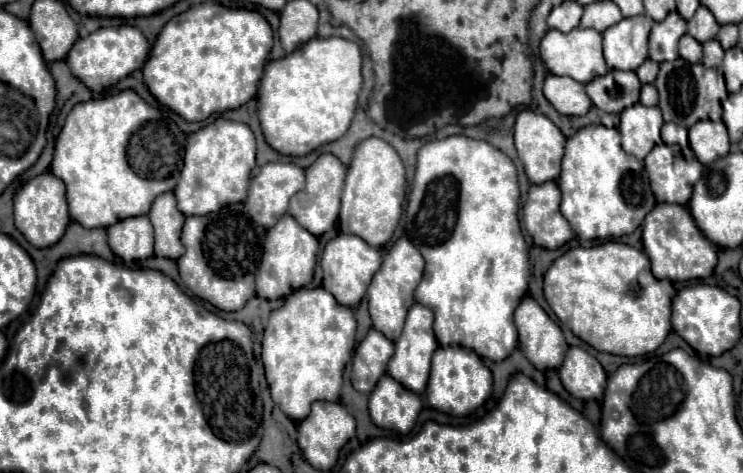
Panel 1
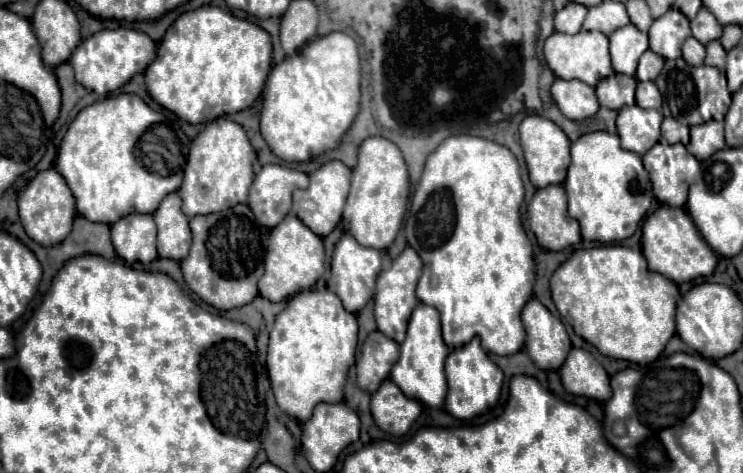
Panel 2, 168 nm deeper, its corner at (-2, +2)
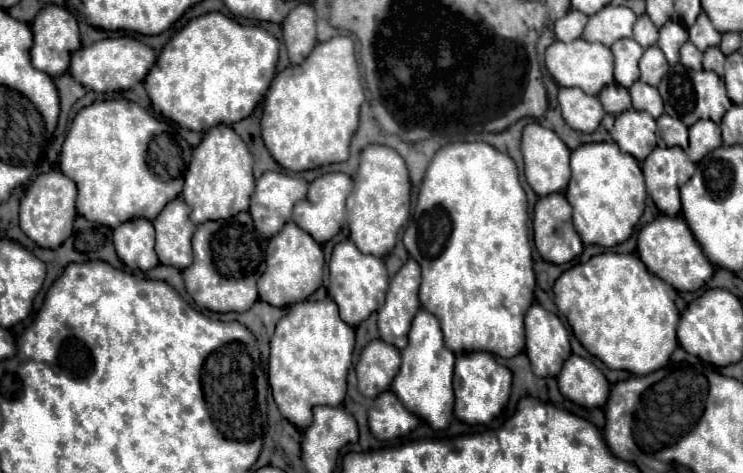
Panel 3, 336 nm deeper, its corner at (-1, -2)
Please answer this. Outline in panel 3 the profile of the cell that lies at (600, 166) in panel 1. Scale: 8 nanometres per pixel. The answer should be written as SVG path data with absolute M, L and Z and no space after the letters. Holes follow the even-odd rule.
M615 142L583 144L571 152L571 184L567 200L573 208L573 224L583 244L599 244L605 248L623 244L637 226L645 208L645 180L639 162L619 150Z

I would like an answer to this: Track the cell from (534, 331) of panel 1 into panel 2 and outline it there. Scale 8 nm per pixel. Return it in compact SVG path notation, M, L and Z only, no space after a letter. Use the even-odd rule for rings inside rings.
M536 298L524 306L520 316L526 328L526 352L534 366L540 370L558 370L572 348L560 318L552 316Z

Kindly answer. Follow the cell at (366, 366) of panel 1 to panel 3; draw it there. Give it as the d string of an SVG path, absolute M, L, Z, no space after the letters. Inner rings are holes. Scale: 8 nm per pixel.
M371 340L355 366L359 392L367 398L375 398L381 392L389 390L391 380L395 378L401 364L401 354L395 346L383 340Z

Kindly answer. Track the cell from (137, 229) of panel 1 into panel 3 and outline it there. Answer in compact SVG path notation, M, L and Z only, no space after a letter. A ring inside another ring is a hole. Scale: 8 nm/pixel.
M139 218L129 220L113 230L113 244L117 256L131 268L131 270L151 270L159 264L155 254L155 228L151 220Z

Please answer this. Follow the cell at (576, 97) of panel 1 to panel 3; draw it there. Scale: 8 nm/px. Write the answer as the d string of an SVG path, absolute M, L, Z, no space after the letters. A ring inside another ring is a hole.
M559 88L557 94L561 114L573 130L593 132L603 118L603 106L597 96L585 94L581 88Z

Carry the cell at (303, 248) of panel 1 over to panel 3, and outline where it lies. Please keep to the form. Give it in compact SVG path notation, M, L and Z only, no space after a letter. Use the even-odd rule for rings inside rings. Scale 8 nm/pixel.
M287 222L279 234L275 234L267 244L267 268L259 278L259 298L271 306L289 306L295 302L307 300L323 280L323 250L311 238L311 234L303 232L295 222Z

